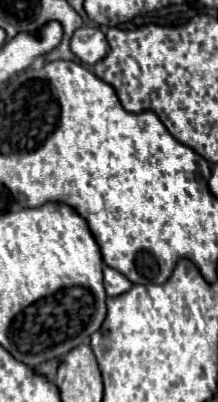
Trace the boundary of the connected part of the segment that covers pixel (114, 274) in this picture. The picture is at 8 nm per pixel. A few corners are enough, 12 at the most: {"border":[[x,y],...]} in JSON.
{"border":[[104,267],[108,295],[126,293],[132,283],[112,267]]}

